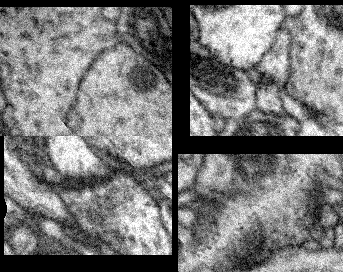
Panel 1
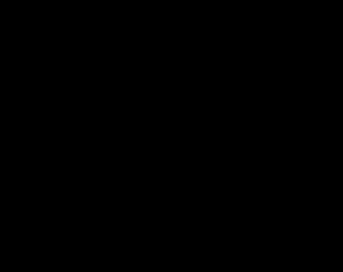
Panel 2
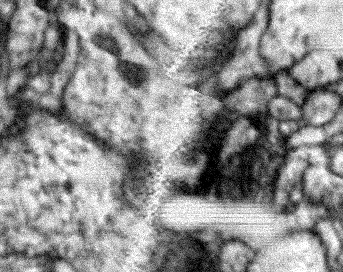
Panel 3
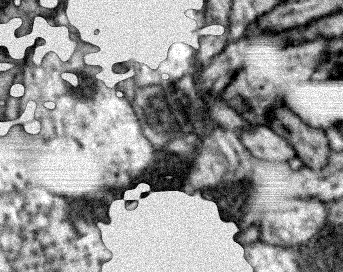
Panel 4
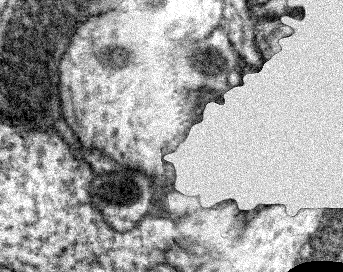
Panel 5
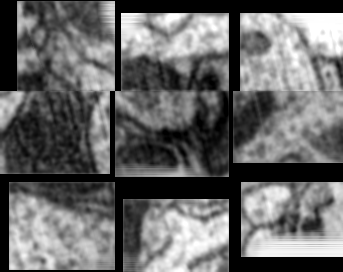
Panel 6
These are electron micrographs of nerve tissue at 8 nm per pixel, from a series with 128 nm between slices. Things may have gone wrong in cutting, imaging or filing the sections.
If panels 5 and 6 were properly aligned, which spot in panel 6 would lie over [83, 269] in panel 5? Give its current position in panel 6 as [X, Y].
[140, 79]

